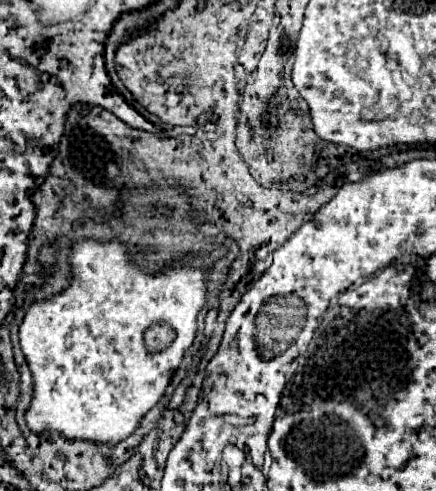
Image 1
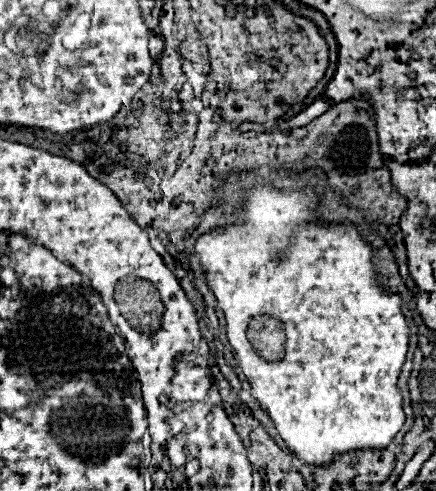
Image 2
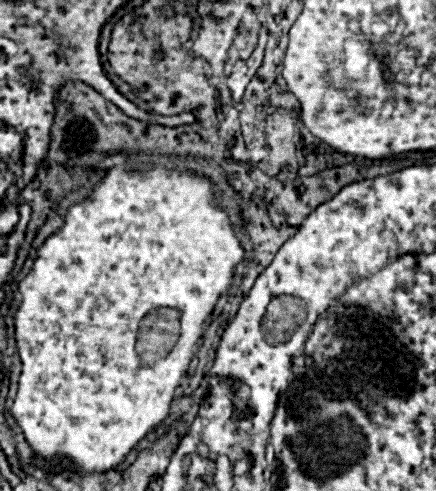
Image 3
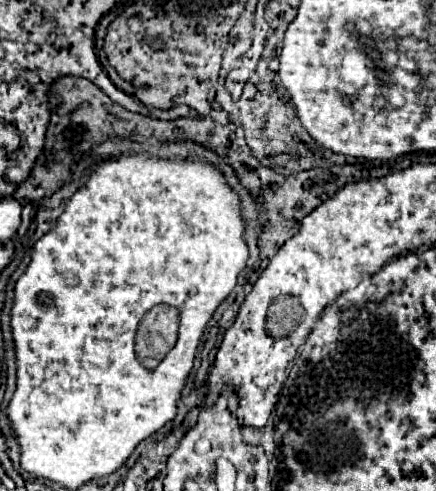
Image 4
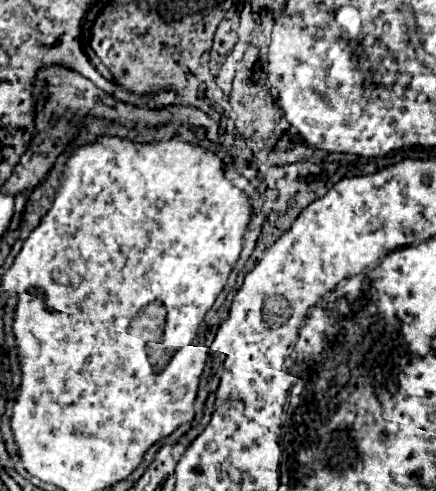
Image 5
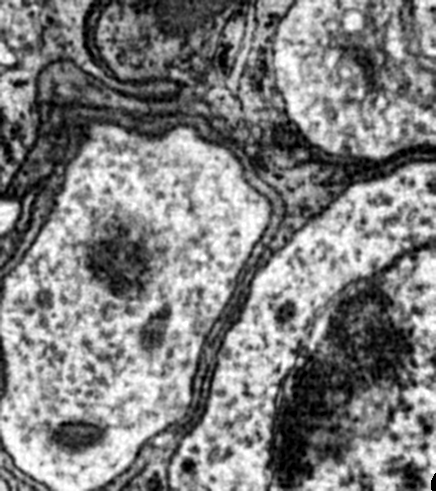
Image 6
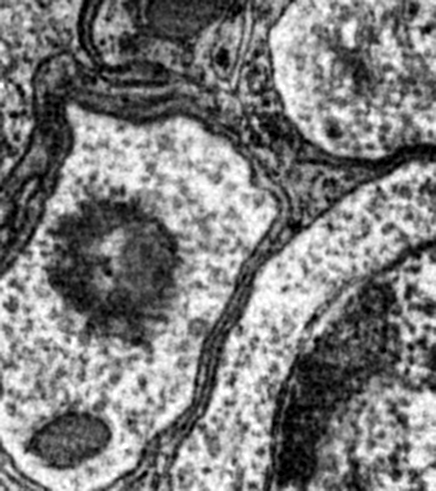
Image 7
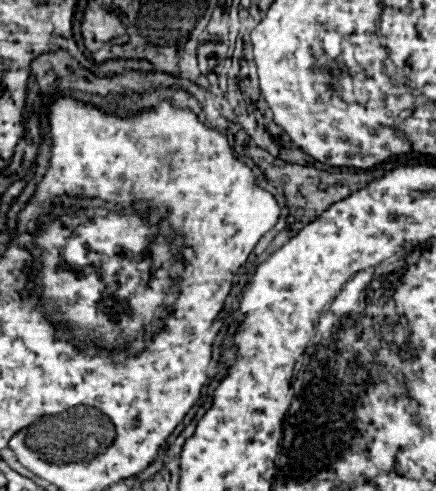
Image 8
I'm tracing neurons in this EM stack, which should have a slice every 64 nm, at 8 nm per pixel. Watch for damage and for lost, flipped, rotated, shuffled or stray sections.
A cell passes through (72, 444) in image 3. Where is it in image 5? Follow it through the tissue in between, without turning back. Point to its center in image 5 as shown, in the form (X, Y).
(133, 223)

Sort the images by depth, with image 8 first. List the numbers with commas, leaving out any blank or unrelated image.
8, 7, 6, 5, 4, 3, 2, 1

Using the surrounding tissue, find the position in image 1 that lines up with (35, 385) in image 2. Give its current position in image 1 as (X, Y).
(381, 407)

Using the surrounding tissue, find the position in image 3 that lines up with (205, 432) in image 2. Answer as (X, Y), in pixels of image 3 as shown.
(209, 446)

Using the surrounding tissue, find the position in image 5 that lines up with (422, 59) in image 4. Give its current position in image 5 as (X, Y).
(413, 56)

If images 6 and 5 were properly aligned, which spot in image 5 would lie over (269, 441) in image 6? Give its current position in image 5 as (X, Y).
(278, 444)

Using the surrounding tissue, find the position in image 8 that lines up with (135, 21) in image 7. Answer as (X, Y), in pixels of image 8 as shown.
(128, 25)

